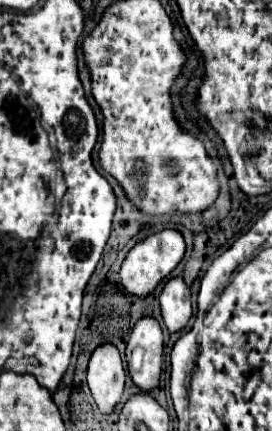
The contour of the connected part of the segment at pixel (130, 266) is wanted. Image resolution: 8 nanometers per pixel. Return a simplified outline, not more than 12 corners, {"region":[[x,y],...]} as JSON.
{"region":[[166,229],[124,259],[128,295],[148,297],[184,257],[184,239]]}

